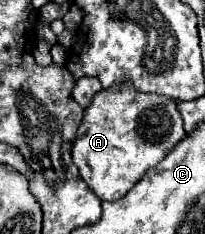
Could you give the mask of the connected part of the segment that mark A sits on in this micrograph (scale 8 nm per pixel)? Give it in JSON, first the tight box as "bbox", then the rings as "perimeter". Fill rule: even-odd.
{"bbox":[73,85,185,201],"perimeter":[[[129,85],[113,89],[113,93],[97,93],[93,105],[85,111],[77,139],[73,143],[73,163],[81,179],[101,201],[117,201],[145,173],[165,157],[177,141],[185,137],[181,115],[173,101],[155,93],[133,93]]]}

